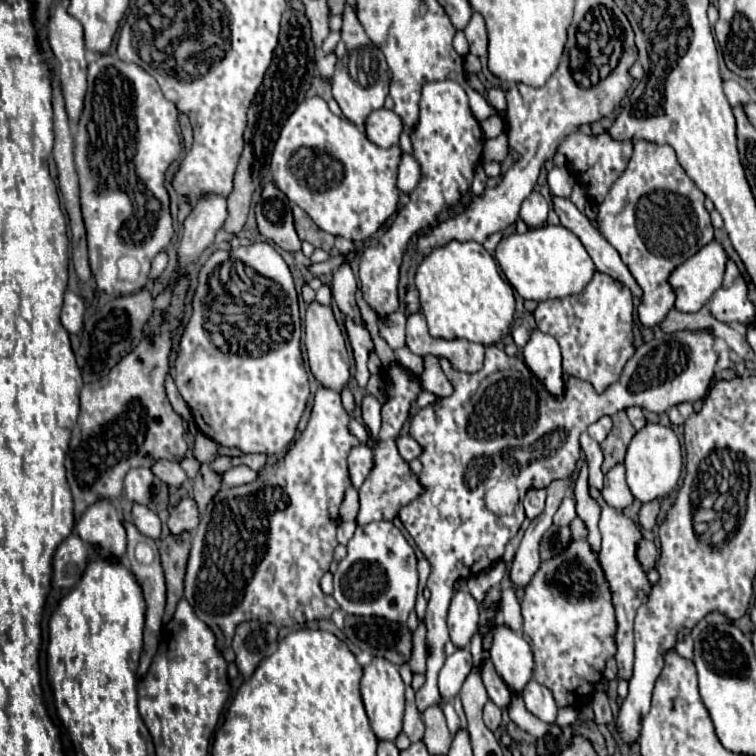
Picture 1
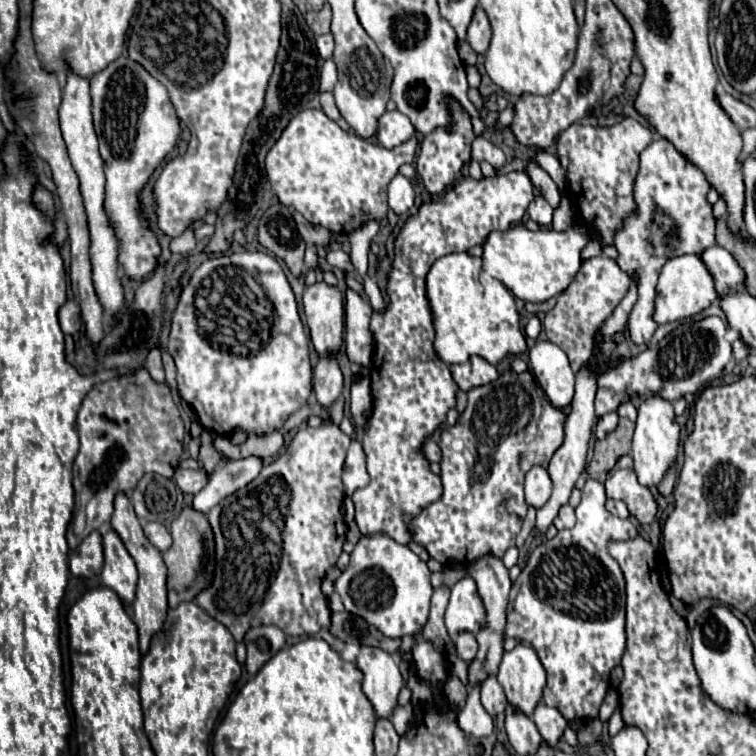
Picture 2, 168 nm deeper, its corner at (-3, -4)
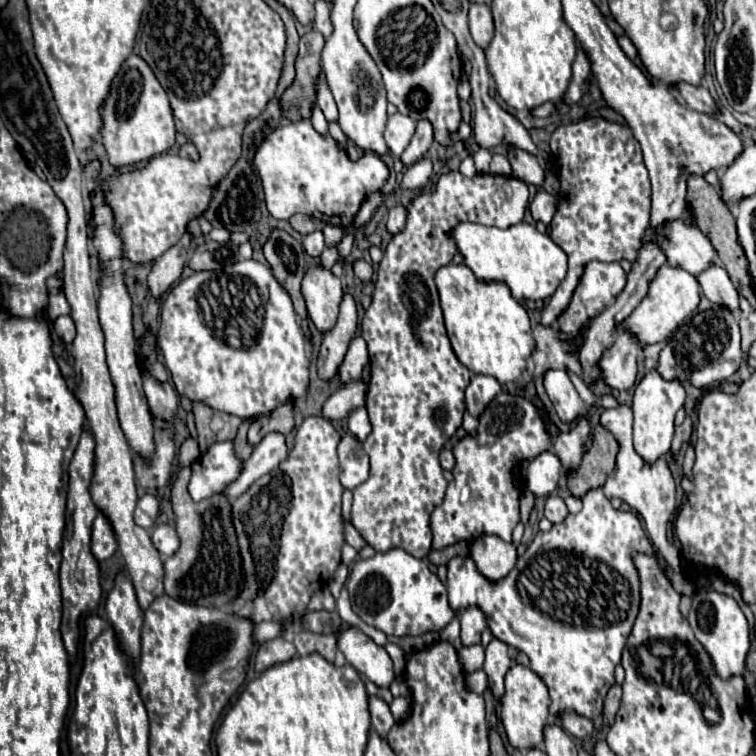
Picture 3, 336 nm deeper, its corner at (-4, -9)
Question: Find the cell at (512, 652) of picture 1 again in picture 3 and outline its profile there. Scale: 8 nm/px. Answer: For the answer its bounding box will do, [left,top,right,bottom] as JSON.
[502,663,550,749]

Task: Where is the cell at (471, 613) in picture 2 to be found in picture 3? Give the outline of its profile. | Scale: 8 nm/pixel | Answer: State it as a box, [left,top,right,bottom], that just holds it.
[448,489,654,721]

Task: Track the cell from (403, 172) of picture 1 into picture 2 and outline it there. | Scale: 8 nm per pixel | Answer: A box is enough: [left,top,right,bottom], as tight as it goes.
[387,174,415,214]

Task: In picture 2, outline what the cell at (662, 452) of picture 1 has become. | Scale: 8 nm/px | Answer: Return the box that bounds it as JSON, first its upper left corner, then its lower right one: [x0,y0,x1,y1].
[631,394,679,488]

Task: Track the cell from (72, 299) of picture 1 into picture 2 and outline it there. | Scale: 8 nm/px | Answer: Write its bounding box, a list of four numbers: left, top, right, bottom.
[59,300,81,334]

